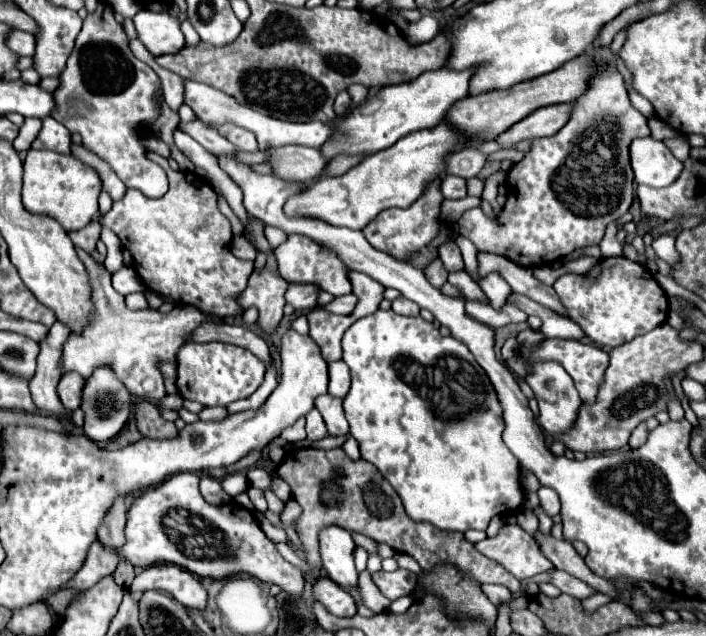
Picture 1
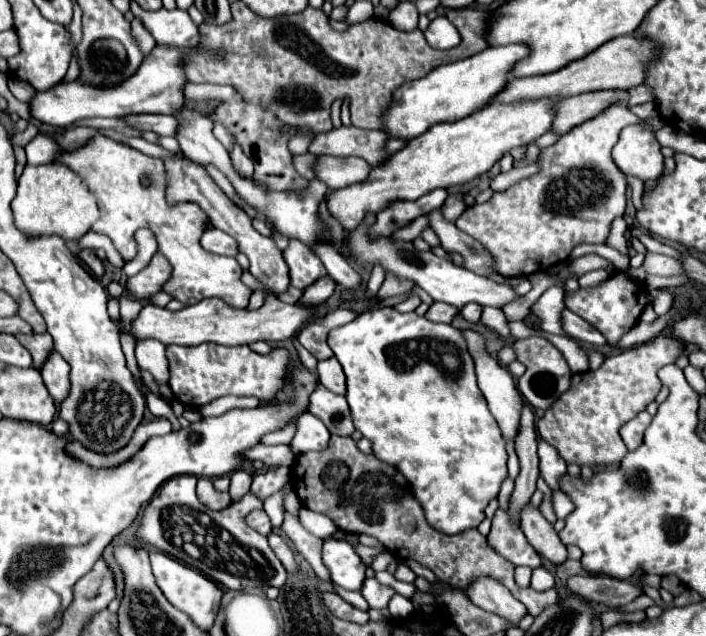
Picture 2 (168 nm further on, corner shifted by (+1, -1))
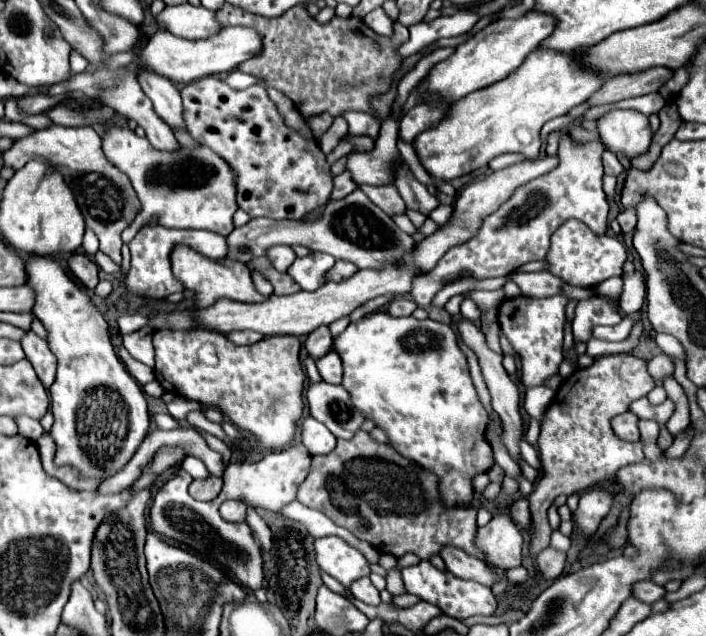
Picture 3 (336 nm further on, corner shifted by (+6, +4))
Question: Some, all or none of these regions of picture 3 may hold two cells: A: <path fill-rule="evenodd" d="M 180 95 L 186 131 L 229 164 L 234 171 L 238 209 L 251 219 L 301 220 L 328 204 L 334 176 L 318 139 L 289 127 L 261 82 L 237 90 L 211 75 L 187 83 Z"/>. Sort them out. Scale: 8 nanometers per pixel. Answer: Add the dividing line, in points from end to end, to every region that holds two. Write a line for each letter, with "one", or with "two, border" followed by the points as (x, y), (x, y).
A: one

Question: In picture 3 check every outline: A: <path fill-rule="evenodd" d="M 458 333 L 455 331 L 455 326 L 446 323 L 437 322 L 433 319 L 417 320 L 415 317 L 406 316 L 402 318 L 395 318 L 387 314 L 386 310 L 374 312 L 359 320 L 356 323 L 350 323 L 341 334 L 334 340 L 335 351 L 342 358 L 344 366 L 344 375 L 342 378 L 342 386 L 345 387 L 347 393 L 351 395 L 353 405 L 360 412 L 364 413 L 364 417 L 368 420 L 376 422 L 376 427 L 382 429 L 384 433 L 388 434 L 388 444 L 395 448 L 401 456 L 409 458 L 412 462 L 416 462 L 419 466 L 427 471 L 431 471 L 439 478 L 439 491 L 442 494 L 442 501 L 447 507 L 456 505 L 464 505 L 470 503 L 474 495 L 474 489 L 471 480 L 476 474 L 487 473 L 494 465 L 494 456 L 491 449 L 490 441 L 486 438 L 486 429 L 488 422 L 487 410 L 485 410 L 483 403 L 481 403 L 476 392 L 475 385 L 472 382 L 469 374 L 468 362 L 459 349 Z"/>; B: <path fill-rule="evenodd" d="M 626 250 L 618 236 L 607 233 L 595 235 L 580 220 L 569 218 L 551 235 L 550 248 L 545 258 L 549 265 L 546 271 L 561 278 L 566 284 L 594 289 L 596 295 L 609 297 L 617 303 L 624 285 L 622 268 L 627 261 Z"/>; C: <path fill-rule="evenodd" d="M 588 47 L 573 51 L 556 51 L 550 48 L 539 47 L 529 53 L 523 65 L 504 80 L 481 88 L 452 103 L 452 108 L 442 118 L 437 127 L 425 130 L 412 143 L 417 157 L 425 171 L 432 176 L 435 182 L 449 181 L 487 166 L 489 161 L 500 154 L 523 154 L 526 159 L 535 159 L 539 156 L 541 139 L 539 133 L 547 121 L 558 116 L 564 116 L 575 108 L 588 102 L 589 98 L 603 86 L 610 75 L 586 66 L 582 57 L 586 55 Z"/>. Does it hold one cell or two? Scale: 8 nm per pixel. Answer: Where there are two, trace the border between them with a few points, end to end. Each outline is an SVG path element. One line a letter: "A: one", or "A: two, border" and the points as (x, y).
A: one
B: two, border (621, 277), (613, 275), (603, 279), (594, 289)
C: one

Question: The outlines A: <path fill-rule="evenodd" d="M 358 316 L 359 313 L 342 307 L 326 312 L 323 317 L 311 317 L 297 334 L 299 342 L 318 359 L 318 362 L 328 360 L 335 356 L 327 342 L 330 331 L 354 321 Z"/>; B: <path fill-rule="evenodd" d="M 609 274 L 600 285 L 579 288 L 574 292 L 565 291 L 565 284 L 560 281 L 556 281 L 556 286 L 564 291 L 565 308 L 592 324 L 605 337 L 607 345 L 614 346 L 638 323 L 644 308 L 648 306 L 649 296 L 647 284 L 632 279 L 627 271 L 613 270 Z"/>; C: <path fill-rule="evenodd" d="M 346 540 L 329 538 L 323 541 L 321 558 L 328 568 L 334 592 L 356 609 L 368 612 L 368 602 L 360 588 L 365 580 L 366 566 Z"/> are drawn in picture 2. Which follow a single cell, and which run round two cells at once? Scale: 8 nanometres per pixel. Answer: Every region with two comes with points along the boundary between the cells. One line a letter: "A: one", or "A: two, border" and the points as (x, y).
A: one
B: one
C: two, border (332, 583), (335, 582), (345, 589), (358, 591)

